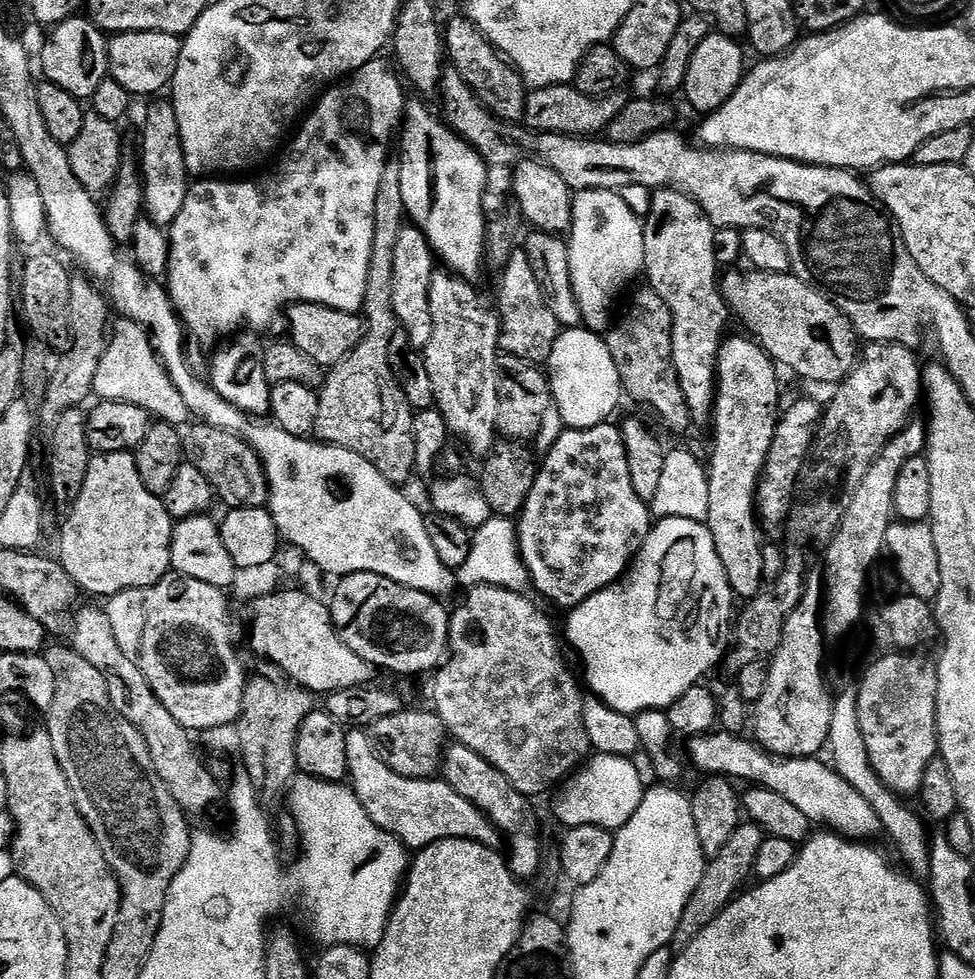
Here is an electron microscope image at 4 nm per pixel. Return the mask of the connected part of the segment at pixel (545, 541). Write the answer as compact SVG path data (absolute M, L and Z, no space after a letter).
M609 422L598 426L590 426L589 428L568 428L558 438L558 442L554 442L554 446L546 453L543 460L534 478L534 486L526 498L524 508L520 511L516 525L516 540L523 560L522 568L528 571L533 586L550 603L557 604L558 607L564 608L563 610L571 610L578 607L582 602L586 602L586 598L590 598L602 591L603 588L615 584L628 571L632 561L640 553L640 547L644 545L650 534L654 517L646 501L638 498L638 494L634 494L634 485L630 482L630 466L626 462L626 446L622 446L622 434L615 423Z

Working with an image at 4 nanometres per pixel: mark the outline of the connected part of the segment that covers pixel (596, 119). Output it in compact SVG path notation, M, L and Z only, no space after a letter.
M572 84L534 88L529 91L522 124L533 132L596 138L607 133L610 122L614 122L614 118L622 114L622 110L628 105L630 99L629 93L626 93L627 91L621 90L605 96L587 96L579 92Z

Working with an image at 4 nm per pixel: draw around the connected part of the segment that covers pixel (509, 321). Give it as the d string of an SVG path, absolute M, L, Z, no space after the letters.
M515 250L510 254L510 260L499 273L498 279L500 297L495 307L500 321L501 353L528 360L531 364L543 365L550 358L550 350L554 350L554 342L562 329L558 318L554 318L554 313L550 311L550 306L546 306L546 298L542 298L538 278L534 278L534 270L530 270L530 258L523 250Z

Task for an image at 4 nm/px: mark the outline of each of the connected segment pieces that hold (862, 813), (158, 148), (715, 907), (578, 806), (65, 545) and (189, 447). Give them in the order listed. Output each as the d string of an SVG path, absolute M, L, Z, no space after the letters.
M713 730L708 733L706 736L694 736L691 737L687 741L688 744L688 756L687 759L690 761L692 759L692 764L697 768L700 772L708 772L709 777L713 776L722 776L725 778L731 778L733 781L739 782L739 780L745 780L745 785L748 786L759 786L761 788L769 788L770 790L774 790L778 794L782 794L782 798L786 798L791 804L794 806L798 806L798 810L802 810L802 814L806 814L806 818L812 821L813 825L823 826L825 829L831 830L839 835L847 836L848 839L854 840L857 842L867 841L868 836L880 836L882 829L880 827L880 819L878 818L878 814L874 814L874 806L870 806L870 802L866 802L866 798L862 798L862 794L858 794L858 790L854 790L854 786L850 786L850 782L846 782L846 778L842 778L839 774L837 774L835 768L832 767L831 763L825 762L823 764L823 759L813 758L811 756L789 756L787 758L782 756L773 756L772 753L766 751L764 748L760 747L759 744L756 743L755 739L748 738L748 740L743 740L745 737L740 734L733 734L731 732L726 732L723 730Z
M156 98L149 104L152 105L144 112L144 141L140 144L141 152L140 156L138 155L144 182L144 212L147 219L167 230L172 227L174 218L178 218L182 202L186 202L190 177L180 141L178 114L171 99Z
M741 822L738 830L734 830L733 836L726 841L726 846L722 846L722 850L718 850L718 854L705 863L702 882L698 882L694 894L690 894L690 902L686 902L686 910L682 910L682 922L678 922L678 930L672 939L677 949L685 948L694 938L698 938L698 934L702 934L702 930L718 918L720 911L736 899L745 887L743 884L748 876L750 880L754 873L754 858L758 858L758 849L762 847L764 838L764 832L756 824Z
M593 755L559 785L556 796L556 816L565 829L574 826L602 826L609 830L621 828L642 802L646 783L631 759L623 756Z
M102 452L93 455L86 470L86 482L82 482L82 494L67 509L64 529L60 532L60 565L70 574L81 593L111 598L119 592L142 586L154 586L172 568L172 530L174 521L166 514L163 499L157 493L146 490L138 474L136 457L132 452Z
M203 422L193 423L186 431L181 437L183 459L205 475L213 493L226 504L225 507L260 508L267 505L268 479L264 466L244 439L227 428L212 427Z

